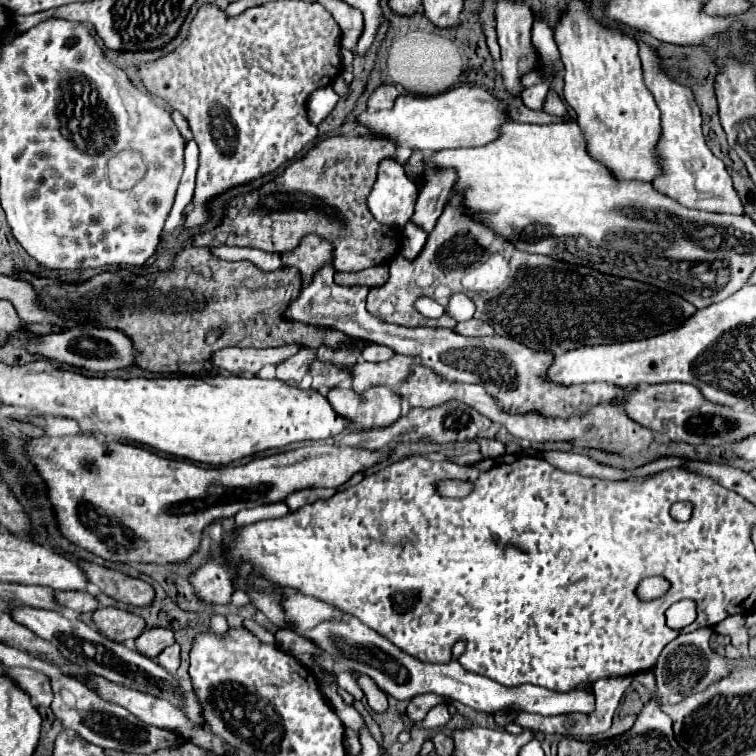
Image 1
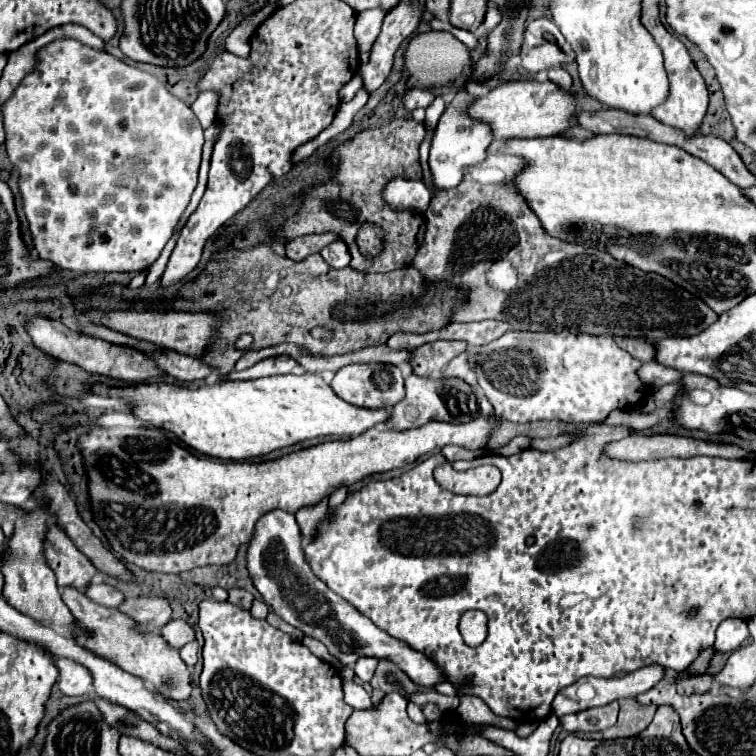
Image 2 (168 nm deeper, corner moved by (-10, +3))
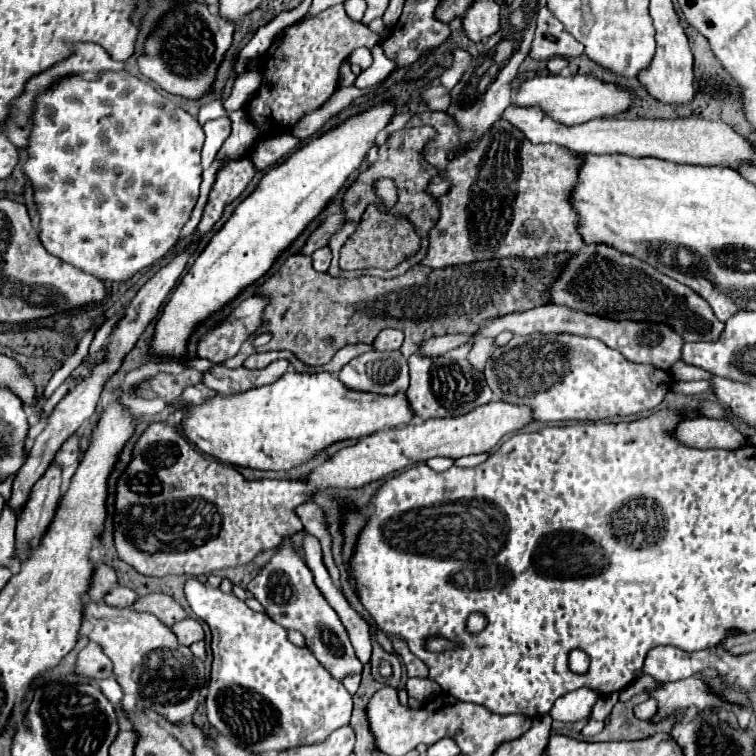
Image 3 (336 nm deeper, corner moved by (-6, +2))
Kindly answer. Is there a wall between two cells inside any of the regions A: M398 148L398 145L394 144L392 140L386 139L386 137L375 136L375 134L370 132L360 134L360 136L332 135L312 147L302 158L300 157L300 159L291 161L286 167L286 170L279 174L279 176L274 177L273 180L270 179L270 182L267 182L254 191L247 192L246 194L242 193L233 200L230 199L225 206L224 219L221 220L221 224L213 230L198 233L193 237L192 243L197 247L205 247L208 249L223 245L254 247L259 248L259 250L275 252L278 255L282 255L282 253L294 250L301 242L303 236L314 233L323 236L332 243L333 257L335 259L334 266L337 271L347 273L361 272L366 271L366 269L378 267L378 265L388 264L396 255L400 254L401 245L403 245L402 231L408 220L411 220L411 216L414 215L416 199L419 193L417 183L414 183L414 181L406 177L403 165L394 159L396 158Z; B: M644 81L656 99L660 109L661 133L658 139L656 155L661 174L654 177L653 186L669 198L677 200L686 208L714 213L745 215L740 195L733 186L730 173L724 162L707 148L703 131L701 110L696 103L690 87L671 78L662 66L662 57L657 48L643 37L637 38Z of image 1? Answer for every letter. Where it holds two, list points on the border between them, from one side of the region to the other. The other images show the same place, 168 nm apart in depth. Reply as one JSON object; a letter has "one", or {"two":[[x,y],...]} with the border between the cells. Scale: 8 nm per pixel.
{"A":{"two":[[393,159],[383,159],[379,163],[365,203],[380,223],[395,226],[401,232]]},"B":"one"}

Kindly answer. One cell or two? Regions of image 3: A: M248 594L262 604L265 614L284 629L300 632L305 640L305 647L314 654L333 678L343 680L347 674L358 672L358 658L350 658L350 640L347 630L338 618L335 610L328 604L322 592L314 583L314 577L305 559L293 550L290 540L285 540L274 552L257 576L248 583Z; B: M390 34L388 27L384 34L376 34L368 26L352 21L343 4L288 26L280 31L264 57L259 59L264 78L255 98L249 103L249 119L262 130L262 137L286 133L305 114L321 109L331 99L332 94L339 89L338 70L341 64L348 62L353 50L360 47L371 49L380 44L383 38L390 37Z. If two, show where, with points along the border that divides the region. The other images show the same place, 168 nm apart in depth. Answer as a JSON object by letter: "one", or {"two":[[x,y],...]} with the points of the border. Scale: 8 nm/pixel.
{"A":"one","B":"one"}

